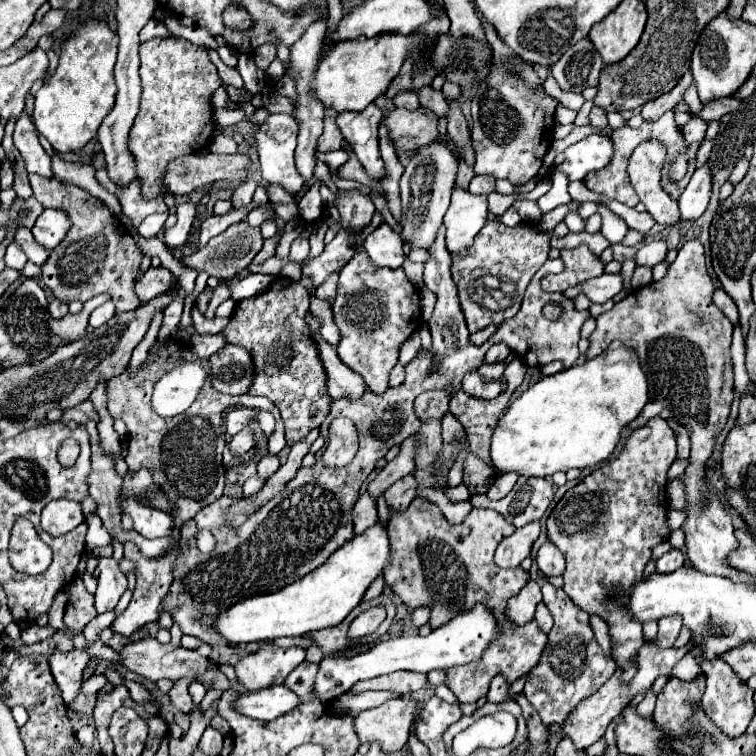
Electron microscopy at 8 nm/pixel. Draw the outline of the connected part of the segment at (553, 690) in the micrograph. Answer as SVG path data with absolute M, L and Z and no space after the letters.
M544 584L542 596L544 604L554 616L554 626L548 634L548 644L538 666L526 678L524 696L536 708L544 724L564 724L564 720L568 720L570 712L574 712L580 700L592 696L592 692L598 692L604 682L610 680L616 670L616 660L602 654L602 648L596 644L588 612L580 612L580 608L576 608L576 604L568 600L568 594L562 588Z

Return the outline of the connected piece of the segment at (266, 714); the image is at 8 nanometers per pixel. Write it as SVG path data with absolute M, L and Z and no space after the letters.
M270 686L258 692L242 694L236 700L236 708L258 720L274 720L278 716L284 716L300 706L300 698L286 686Z

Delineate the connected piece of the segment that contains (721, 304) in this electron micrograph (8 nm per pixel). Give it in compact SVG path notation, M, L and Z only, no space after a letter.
M718 288L714 292L714 304L724 312L724 316L728 316L728 320L732 320L732 326L738 326L738 310L736 310L736 304L734 304L734 300L722 288Z

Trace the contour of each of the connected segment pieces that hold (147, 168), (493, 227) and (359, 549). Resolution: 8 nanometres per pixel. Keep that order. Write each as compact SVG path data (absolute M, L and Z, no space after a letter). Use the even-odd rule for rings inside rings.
M172 36L154 38L154 40L140 44L140 78L142 78L140 112L134 120L134 126L128 136L130 138L128 148L132 152L134 164L136 164L136 178L142 184L142 196L144 196L144 200L152 200L152 198L168 194L168 190L164 188L164 180L162 180L166 164L170 164L172 160L176 160L180 156L188 156L190 152L198 152L198 150L210 146L210 142L214 138L214 130L216 130L210 98L222 82L220 82L215 65L209 59L207 48L194 45L182 38L172 38ZM208 126L210 126L210 134L208 134L206 142L200 142L200 136L204 134L204 130Z
M486 220L482 232L470 248L452 256L452 280L458 290L460 308L470 332L478 332L490 324L502 324L516 316L524 290L536 270L548 260L550 234L540 232L532 222L520 222L510 228L496 220Z
M376 522L372 528L368 528L368 532L348 540L348 544L338 548L320 568L312 570L294 584L272 594L252 596L244 602L238 602L214 620L202 620L206 624L214 624L218 632L234 644L274 640L280 636L302 636L312 630L338 626L352 612L352 608L360 604L370 582L388 566L388 560L392 558L390 554L388 530L382 522Z

